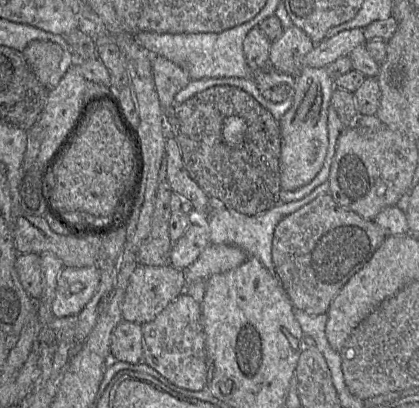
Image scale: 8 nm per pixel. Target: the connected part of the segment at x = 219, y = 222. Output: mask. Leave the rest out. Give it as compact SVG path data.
M326 181L317 186L310 194L304 198L276 205L264 213L248 216L233 209L227 208L224 203L217 199L210 199L209 211L206 214L206 222L210 230L211 244L222 244L235 246L247 253L248 258L256 258L274 276L275 268L272 262L272 241L274 230L278 223L286 216L296 212L301 207L313 201L318 196L329 193L329 182Z

